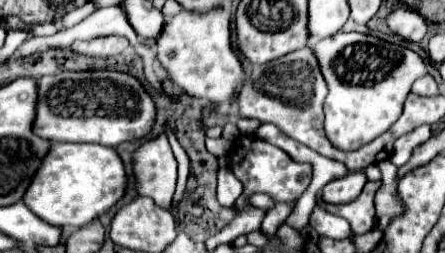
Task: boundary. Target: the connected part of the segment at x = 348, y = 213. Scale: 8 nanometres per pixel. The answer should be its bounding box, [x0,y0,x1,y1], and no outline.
[325,180,381,234]

